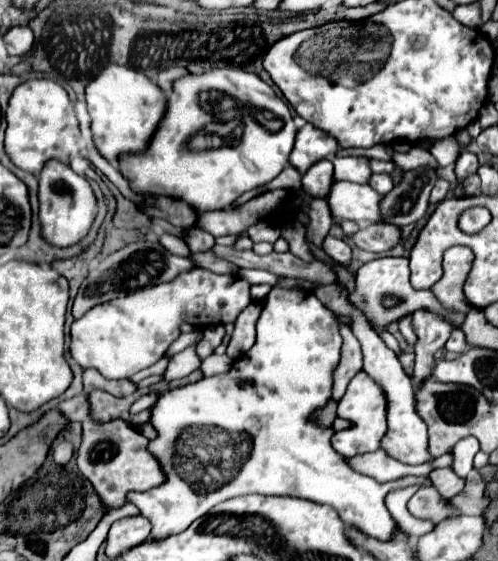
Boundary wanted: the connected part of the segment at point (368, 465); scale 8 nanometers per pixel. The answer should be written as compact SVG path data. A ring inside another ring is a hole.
M379 449L377 453L355 455L348 459L348 462L355 471L373 477L379 483L387 483L408 475L427 477L433 469L451 466L453 453L446 453L430 462L412 466L389 459L389 455L383 449Z

